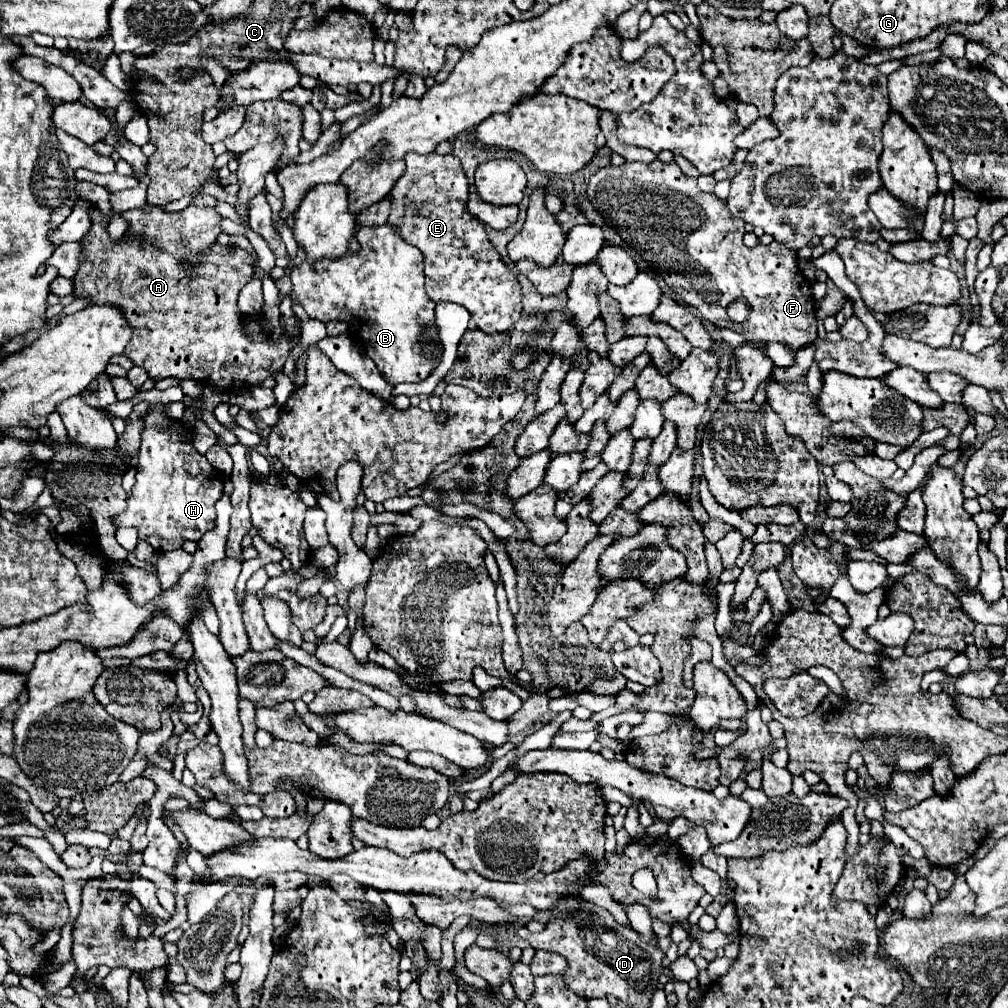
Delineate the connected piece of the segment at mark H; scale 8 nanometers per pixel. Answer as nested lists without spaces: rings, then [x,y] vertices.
[[[163,404],[151,406],[151,416],[145,418],[143,442],[137,454],[141,472],[127,496],[125,512],[111,518],[115,528],[137,528],[139,540],[147,540],[155,552],[177,550],[185,540],[199,542],[203,534],[215,526],[215,502],[221,498],[225,482],[221,472],[217,472],[191,444],[187,446],[177,432],[159,432],[159,426],[169,420],[161,412],[163,408]]]

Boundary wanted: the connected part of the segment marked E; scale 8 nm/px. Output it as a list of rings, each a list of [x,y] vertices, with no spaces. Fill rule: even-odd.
[[[411,152],[405,162],[407,172],[391,192],[389,222],[405,242],[423,252],[429,298],[465,306],[477,328],[487,334],[509,330],[521,316],[521,284],[489,242],[485,226],[465,208],[469,184],[461,162],[453,154],[441,156],[435,152],[425,156]]]

